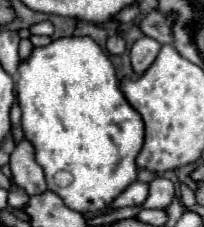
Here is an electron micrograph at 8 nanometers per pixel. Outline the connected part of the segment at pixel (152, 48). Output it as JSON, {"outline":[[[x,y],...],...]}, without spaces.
{"outline":[[[144,36],[144,38],[136,40],[132,50],[130,50],[130,60],[132,60],[134,74],[142,76],[148,70],[148,66],[156,60],[158,52],[160,52],[160,44],[154,38]]]}

